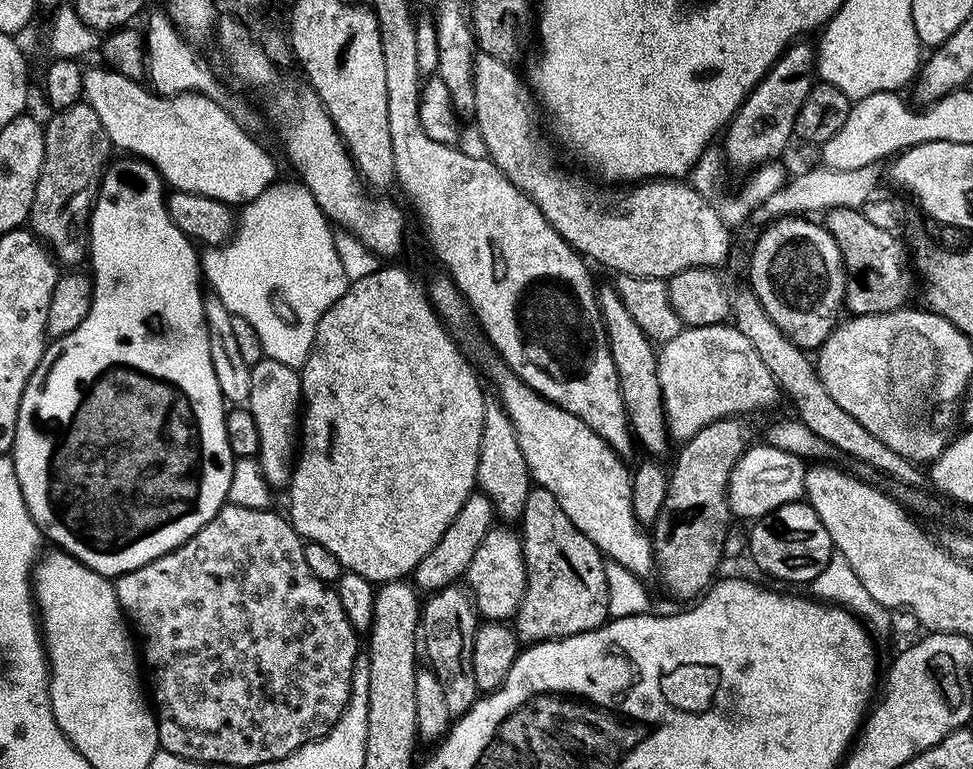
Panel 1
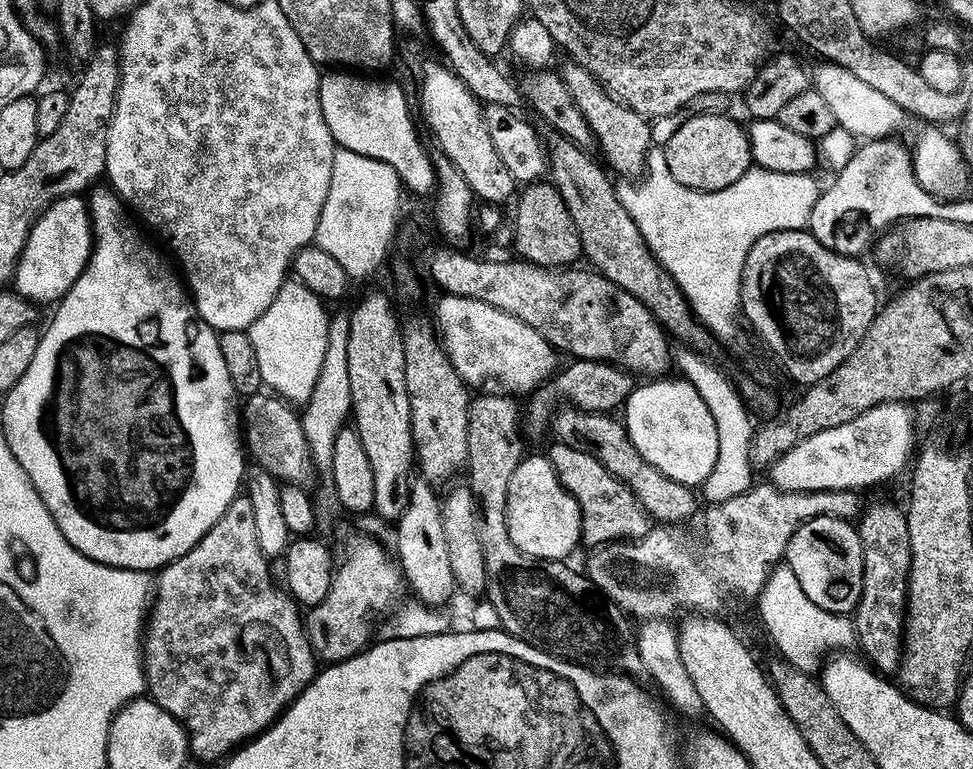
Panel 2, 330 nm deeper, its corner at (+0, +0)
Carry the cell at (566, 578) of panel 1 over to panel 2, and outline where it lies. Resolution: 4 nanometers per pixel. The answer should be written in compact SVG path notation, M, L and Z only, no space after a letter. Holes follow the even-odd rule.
M549 443L546 449L548 460L554 466L560 483L575 498L580 507L582 526L580 535L583 543L588 546L611 544L621 540L637 540L648 533L650 517L648 511L641 506L638 498L624 485L598 458L581 448L565 444Z

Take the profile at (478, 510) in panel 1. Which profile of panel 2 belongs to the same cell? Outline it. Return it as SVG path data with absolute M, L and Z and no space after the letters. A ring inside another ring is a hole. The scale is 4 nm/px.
M573 359L569 368L561 367L555 373L554 379L551 381L552 388L549 386L541 386L531 393L532 400L526 404L526 432L532 436L536 436L540 431L549 427L550 421L554 415L554 407L556 396L560 402L567 402L571 407L581 408L587 412L606 412L615 413L617 409L623 405L628 399L634 387L634 376L631 372L624 371L614 364L608 364L605 360L578 360Z

